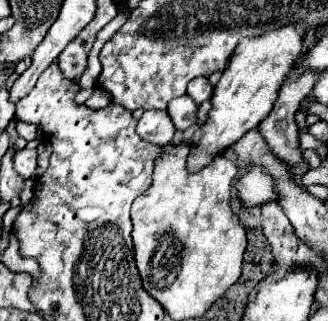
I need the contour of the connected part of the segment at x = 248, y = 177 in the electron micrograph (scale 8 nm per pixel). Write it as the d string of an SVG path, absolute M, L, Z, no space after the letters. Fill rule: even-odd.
M249 165L247 173L243 173L237 183L237 197L245 207L261 207L265 203L277 201L279 193L275 187L275 179L265 173L261 165Z

